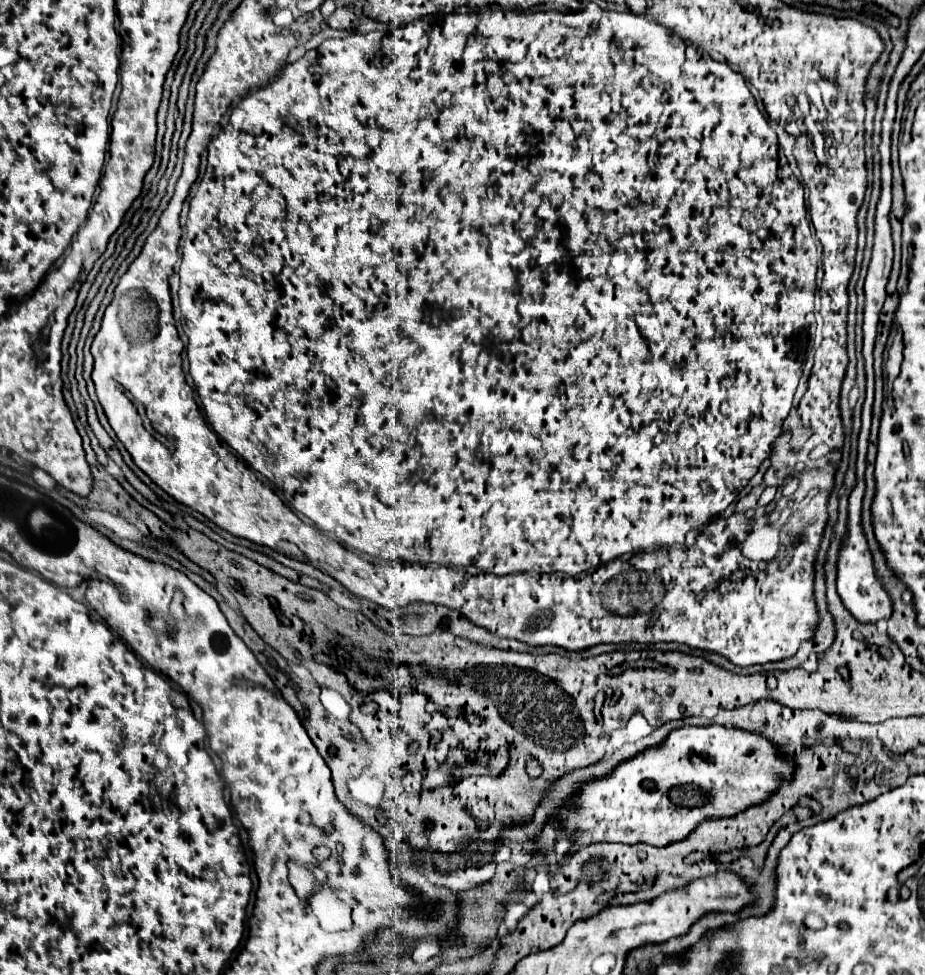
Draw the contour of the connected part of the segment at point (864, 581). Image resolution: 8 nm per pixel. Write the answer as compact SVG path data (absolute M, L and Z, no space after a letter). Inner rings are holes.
M858 479L856 489L850 495L850 519L848 519L848 539L844 541L844 547L840 551L840 561L838 561L838 593L846 605L846 609L860 619L862 623L876 623L880 619L890 619L892 615L892 599L882 587L876 569L874 569L874 559L862 529L862 499L864 499L866 483L864 479Z

